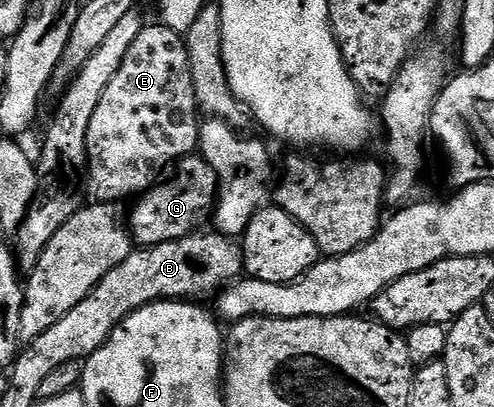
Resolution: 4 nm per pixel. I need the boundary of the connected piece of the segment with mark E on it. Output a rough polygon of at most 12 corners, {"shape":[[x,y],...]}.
{"shape":[[145,26],[98,101],[86,195],[151,191],[202,116],[185,36]]}

